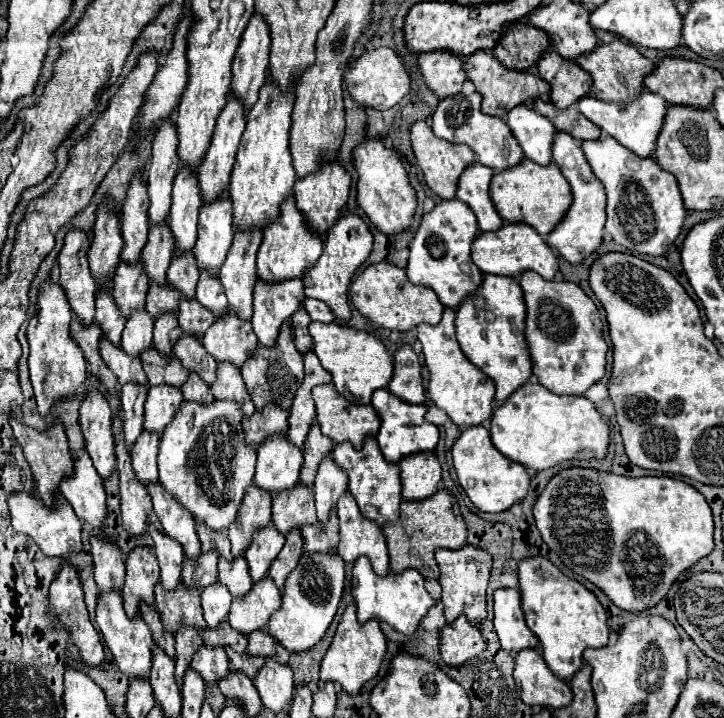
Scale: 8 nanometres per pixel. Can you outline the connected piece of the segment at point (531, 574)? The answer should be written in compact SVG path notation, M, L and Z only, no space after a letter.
M545 557L519 561L519 583L525 621L541 641L543 659L559 679L569 681L581 669L585 649L607 645L609 627L605 609L591 591L587 591L579 581L565 577Z

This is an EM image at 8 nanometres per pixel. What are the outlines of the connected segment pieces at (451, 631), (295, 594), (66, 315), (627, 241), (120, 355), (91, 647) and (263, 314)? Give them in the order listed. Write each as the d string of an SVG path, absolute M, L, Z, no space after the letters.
M465 615L441 629L441 657L449 665L461 665L477 657L485 649L481 631L471 625Z
M337 551L315 553L315 555L303 553L299 557L297 567L287 575L285 587L281 591L283 603L267 623L269 633L277 637L281 645L287 647L291 653L307 651L315 643L319 643L337 613L343 593L343 577L345 577L345 561L339 557Z
M47 279L41 283L39 293L37 293L37 315L31 317L27 325L27 341L29 341L29 373L31 373L31 383L35 389L35 399L39 405L39 413L47 415L51 405L57 399L63 397L73 397L75 389L85 381L87 371L85 371L85 357L77 341L69 333L69 323L71 323L71 305L67 301L65 289Z
M613 137L583 141L581 149L607 191L607 235L635 255L663 255L681 233L687 215L673 175L661 171L653 159L637 159Z
M101 337L101 357L105 357L105 363L111 367L111 371L117 375L119 383L125 385L129 381L137 383L147 383L145 373L143 373L143 363L141 357L131 357L123 351L121 345L113 345L107 337Z
M67 561L63 563L61 571L59 571L59 577L51 583L51 589L49 589L49 601L51 601L51 609L53 613L57 615L57 619L71 631L73 635L73 641L75 645L79 647L81 655L83 655L83 661L91 667L99 667L105 659L105 653L103 653L103 645L99 641L99 633L95 631L95 627L91 625L89 621L89 613L87 613L87 607L85 607L85 601L83 601L83 589L81 589L81 581L79 581L79 573L73 565L69 565Z
M257 277L253 287L253 331L261 345L273 347L281 323L297 311L305 299L301 279L287 279L285 283L265 283Z

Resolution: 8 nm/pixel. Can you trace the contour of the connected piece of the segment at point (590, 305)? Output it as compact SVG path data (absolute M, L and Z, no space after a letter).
M521 275L519 285L527 303L527 341L535 361L537 381L557 395L585 395L605 375L607 345L595 303L569 281L545 283L539 275Z

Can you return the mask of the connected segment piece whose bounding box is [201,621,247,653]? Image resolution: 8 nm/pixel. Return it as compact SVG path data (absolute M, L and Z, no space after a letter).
M229 621L225 623L219 623L215 629L211 627L205 627L201 629L201 637L203 637L203 643L205 645L229 645L229 647L235 647L237 653L245 653L245 647L247 647L247 637L239 631L235 631Z

